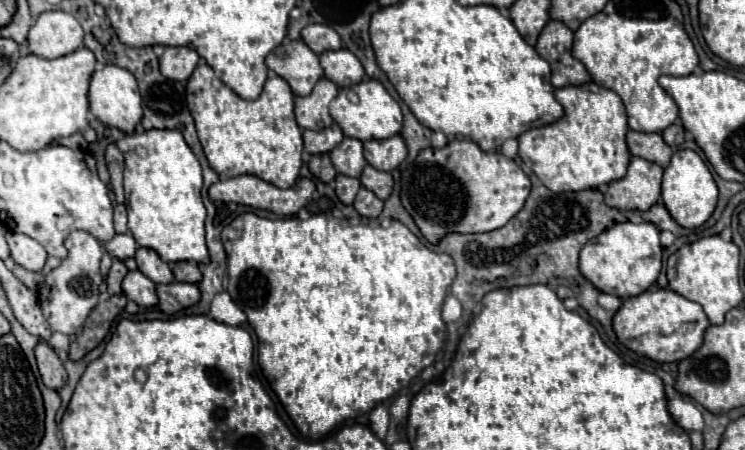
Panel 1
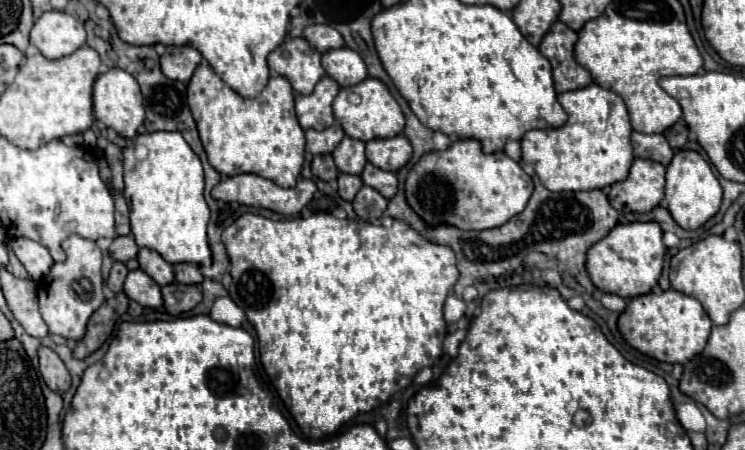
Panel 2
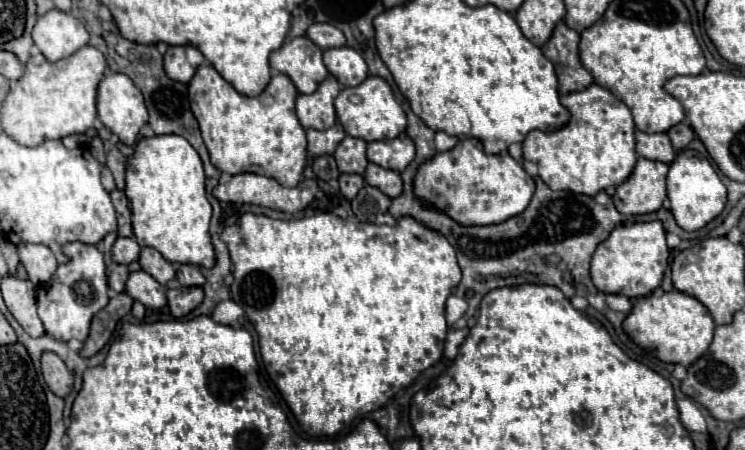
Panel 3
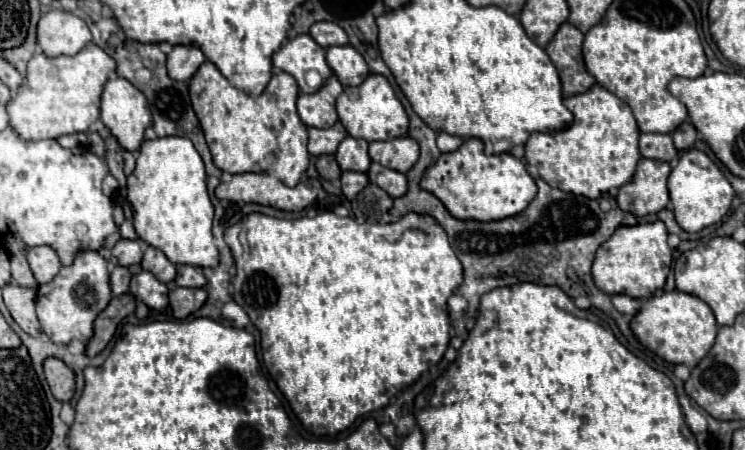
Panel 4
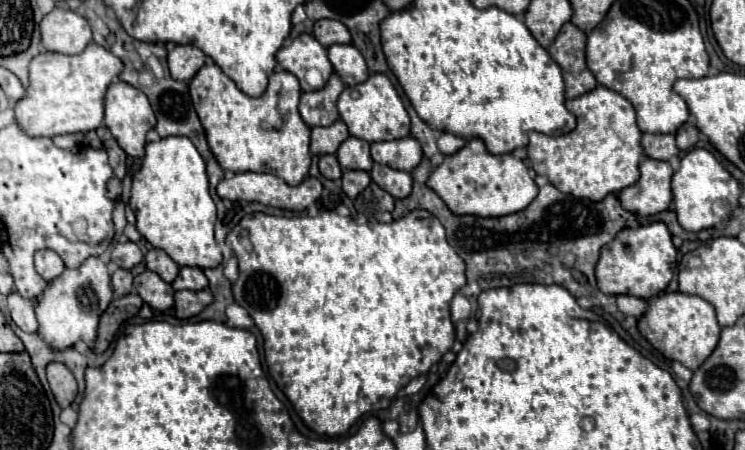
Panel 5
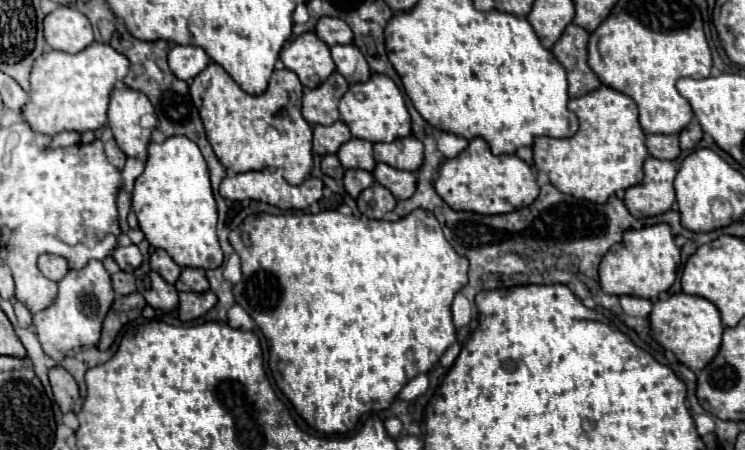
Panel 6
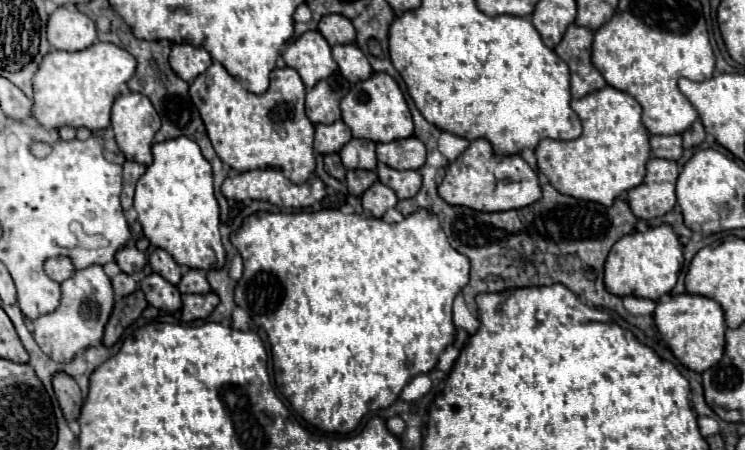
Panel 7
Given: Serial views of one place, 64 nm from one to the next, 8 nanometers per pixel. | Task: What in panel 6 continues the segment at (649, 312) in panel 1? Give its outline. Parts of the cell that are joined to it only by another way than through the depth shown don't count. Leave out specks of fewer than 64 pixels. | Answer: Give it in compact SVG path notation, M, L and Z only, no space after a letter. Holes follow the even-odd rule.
M684 292L672 294L668 300L654 302L654 308L648 318L650 318L652 336L664 348L672 350L674 356L694 372L706 368L720 350L722 332L724 332L720 312L710 300L706 300L702 296L690 296Z

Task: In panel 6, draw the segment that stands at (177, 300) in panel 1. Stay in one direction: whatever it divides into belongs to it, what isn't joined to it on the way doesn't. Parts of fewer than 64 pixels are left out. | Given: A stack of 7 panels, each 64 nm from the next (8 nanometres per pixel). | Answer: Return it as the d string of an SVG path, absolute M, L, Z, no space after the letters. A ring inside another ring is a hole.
M182 292L180 294L180 306L178 306L178 316L182 322L194 320L204 316L214 304L216 304L216 294L214 292L202 292L202 294L194 294L194 292Z

